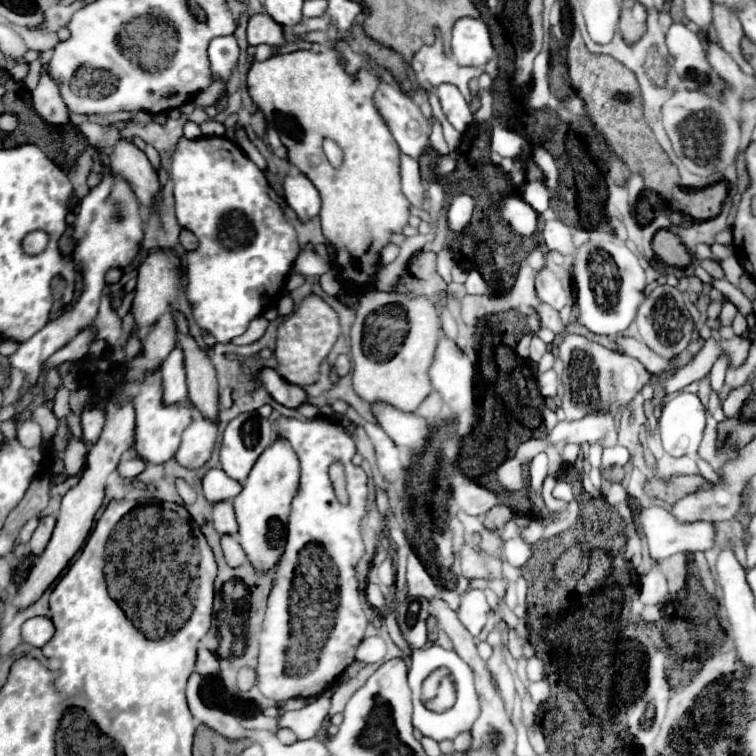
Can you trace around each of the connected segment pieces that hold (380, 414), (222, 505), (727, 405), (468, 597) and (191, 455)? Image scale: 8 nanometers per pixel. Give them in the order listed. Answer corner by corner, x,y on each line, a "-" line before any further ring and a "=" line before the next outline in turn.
377,404
371,406
377,422
389,434
389,438
397,444
407,448
411,454
421,454
429,436
429,422
415,414
405,414
393,410
391,406
=
229,500
217,502
213,506
213,520
215,520
215,530
219,534
235,534
237,532
235,512
233,512
233,504
=
751,382
743,384
741,388
735,388
731,390
731,394
725,398
723,402
723,410
727,416
739,416
741,414
741,408
743,408
743,402
747,400
747,396
751,394
=
471,590
465,592
461,596
457,614
463,626
471,632
471,636
479,636
487,622
487,614
489,614
489,604
487,604
485,594
471,594
=
193,414
191,424
183,430
181,446
175,454
177,462
185,468
203,466
215,446
217,440
217,422
203,418
201,414

